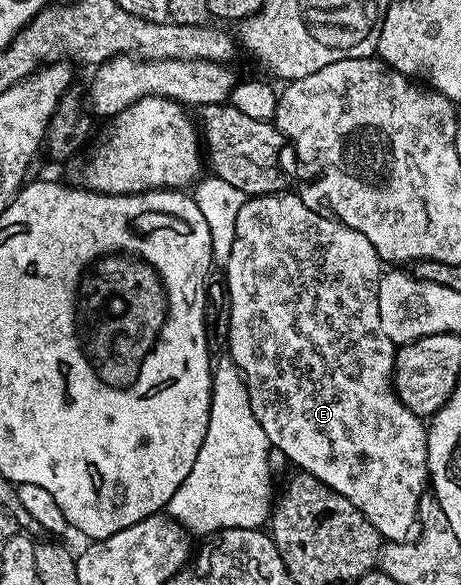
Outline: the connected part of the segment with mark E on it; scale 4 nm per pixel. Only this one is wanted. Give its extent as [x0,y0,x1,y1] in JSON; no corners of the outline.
[226,192,429,542]

